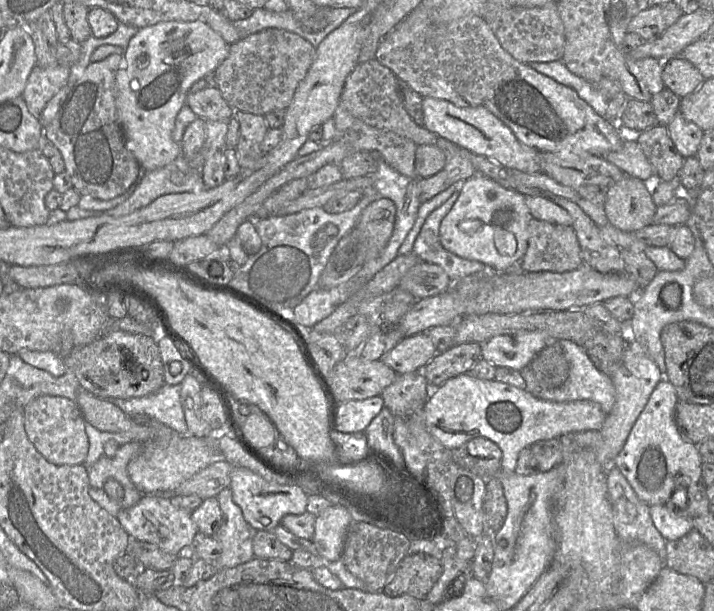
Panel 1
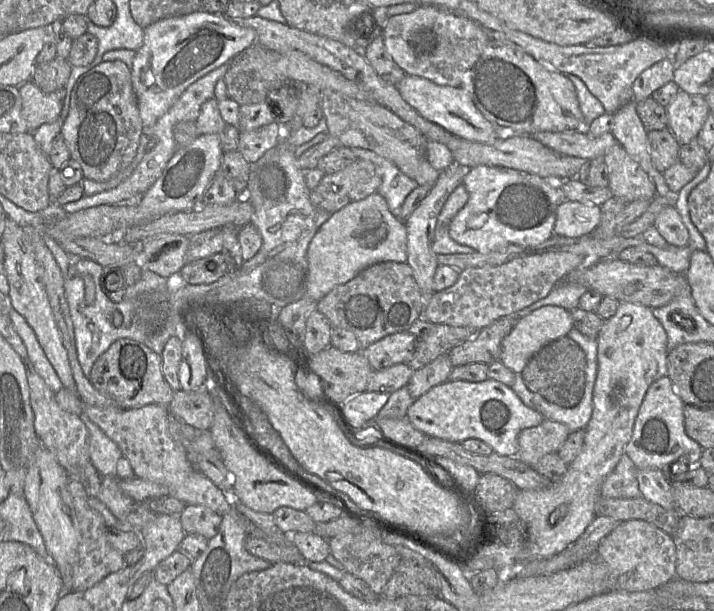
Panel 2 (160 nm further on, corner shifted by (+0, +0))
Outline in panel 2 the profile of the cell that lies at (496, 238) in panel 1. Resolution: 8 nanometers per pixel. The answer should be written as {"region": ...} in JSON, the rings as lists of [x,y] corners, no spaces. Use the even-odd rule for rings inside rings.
{"region":[[[478,165],[470,169],[462,184],[469,198],[449,227],[449,235],[457,243],[487,254],[512,244],[538,246],[554,234],[556,209],[564,199],[556,180],[510,168]]]}

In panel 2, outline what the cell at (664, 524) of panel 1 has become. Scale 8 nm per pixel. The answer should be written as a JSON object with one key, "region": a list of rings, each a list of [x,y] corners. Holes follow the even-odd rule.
{"region":[[[645,468],[637,471],[639,490],[646,500],[666,509],[676,509],[672,483],[661,469]]]}

